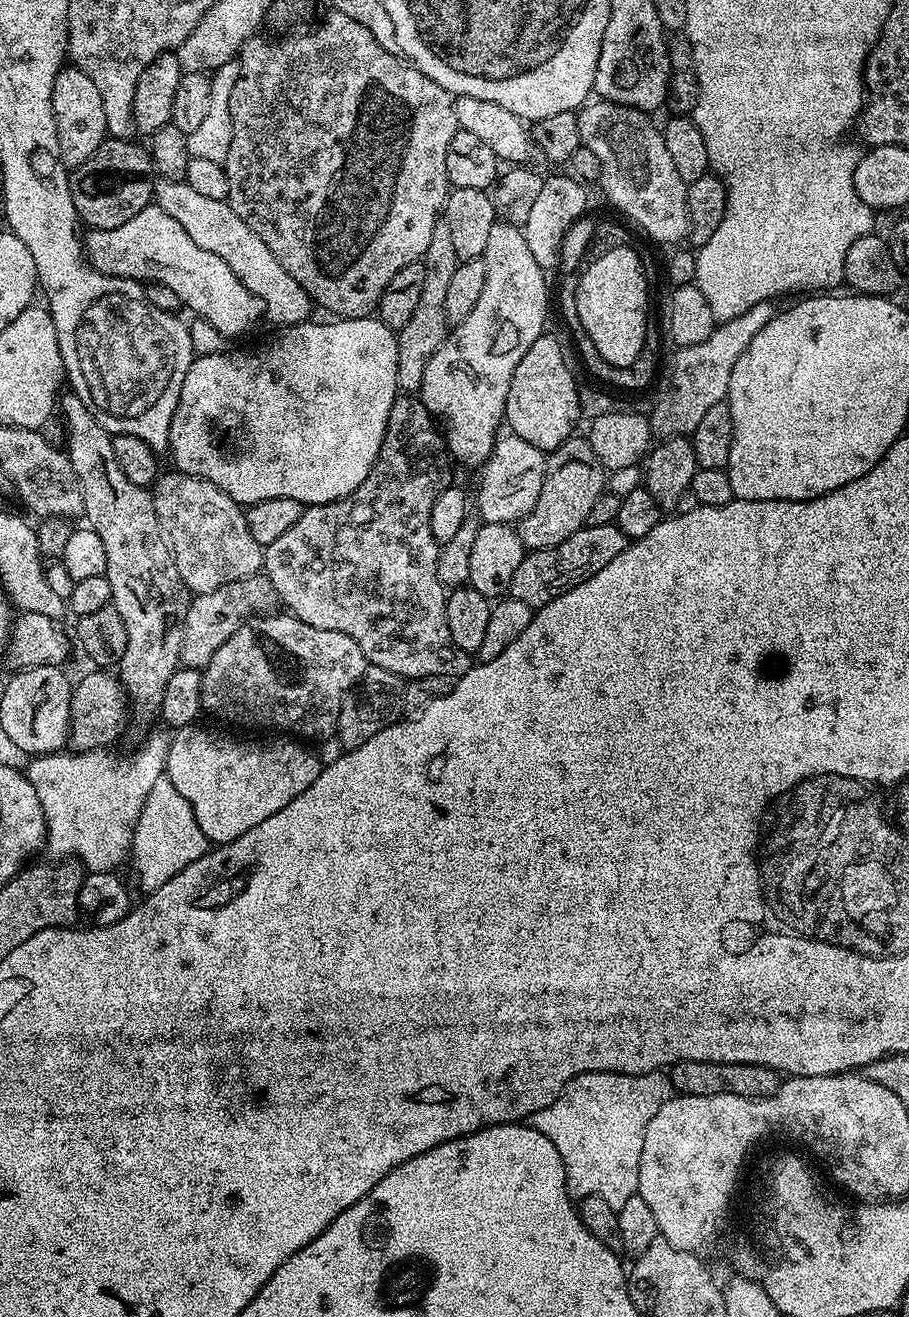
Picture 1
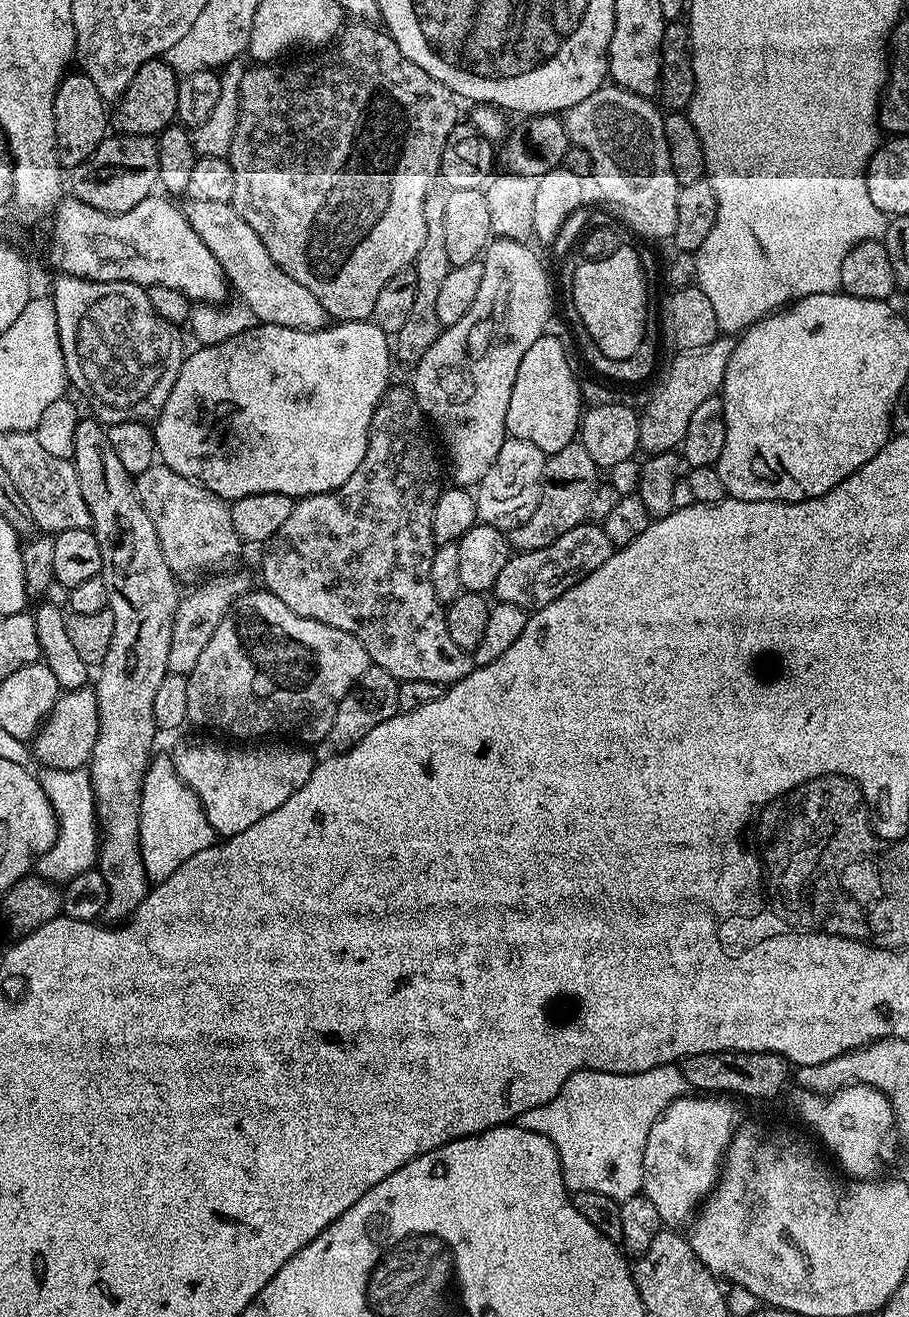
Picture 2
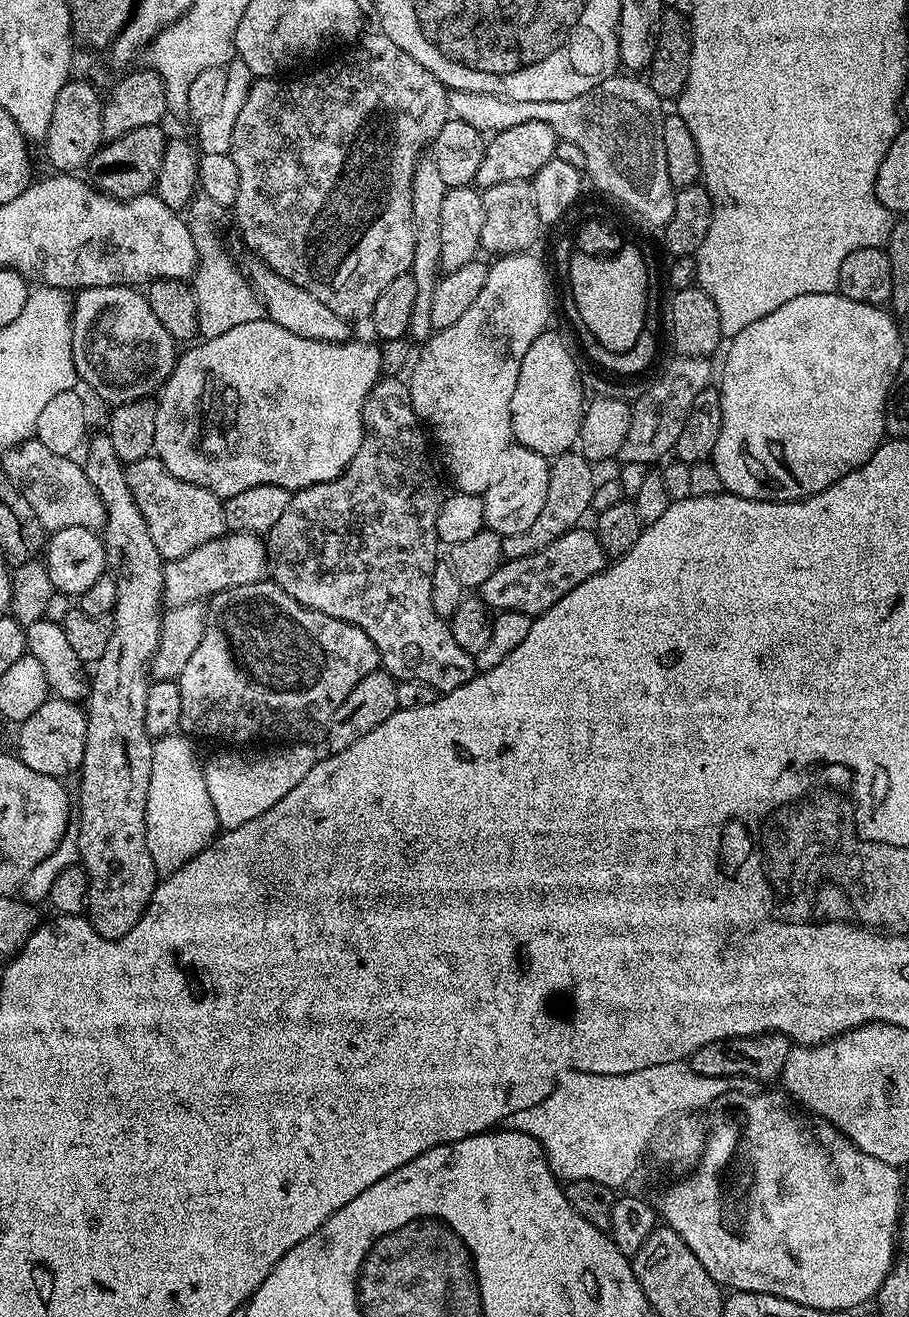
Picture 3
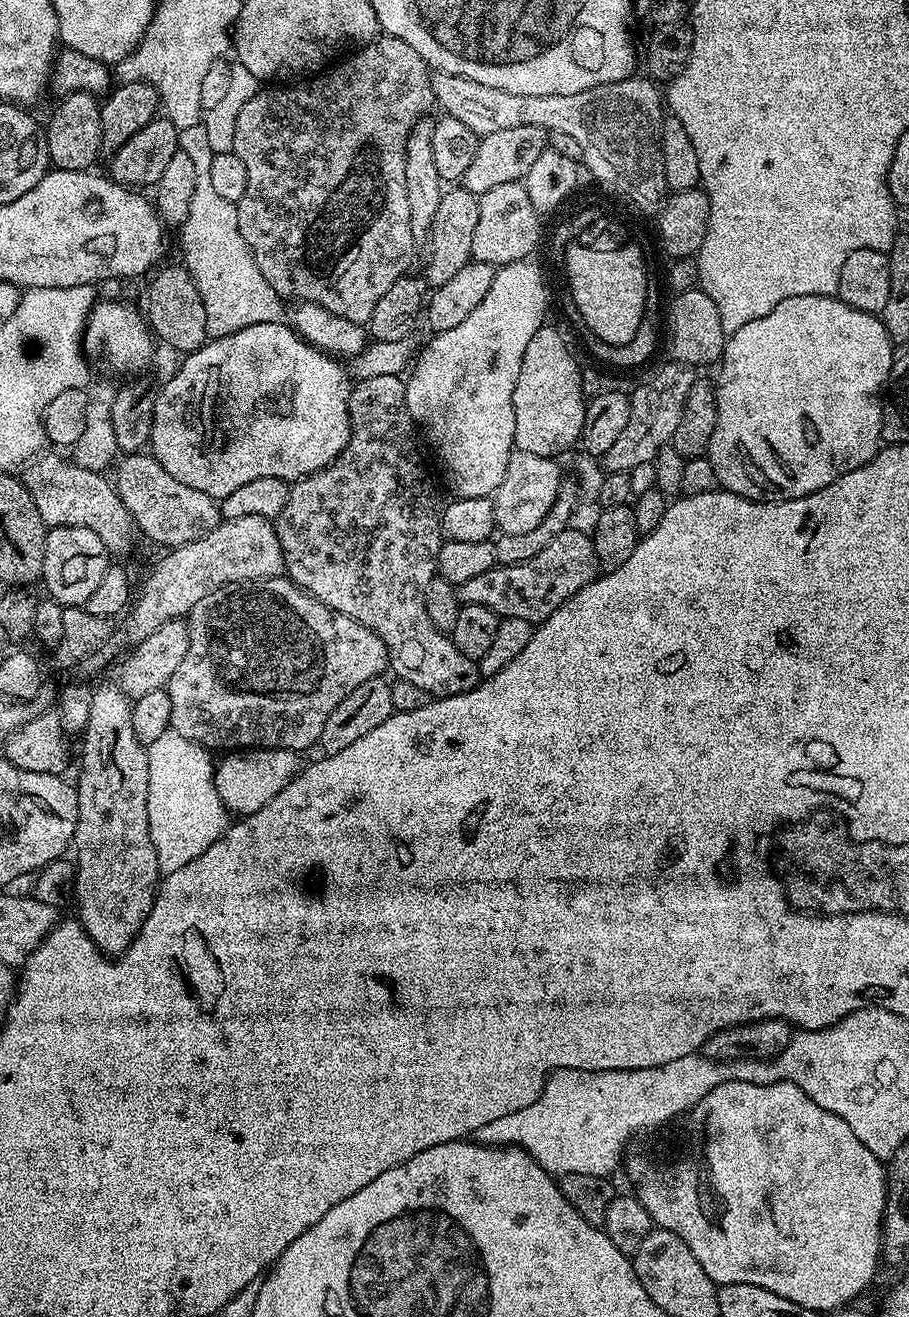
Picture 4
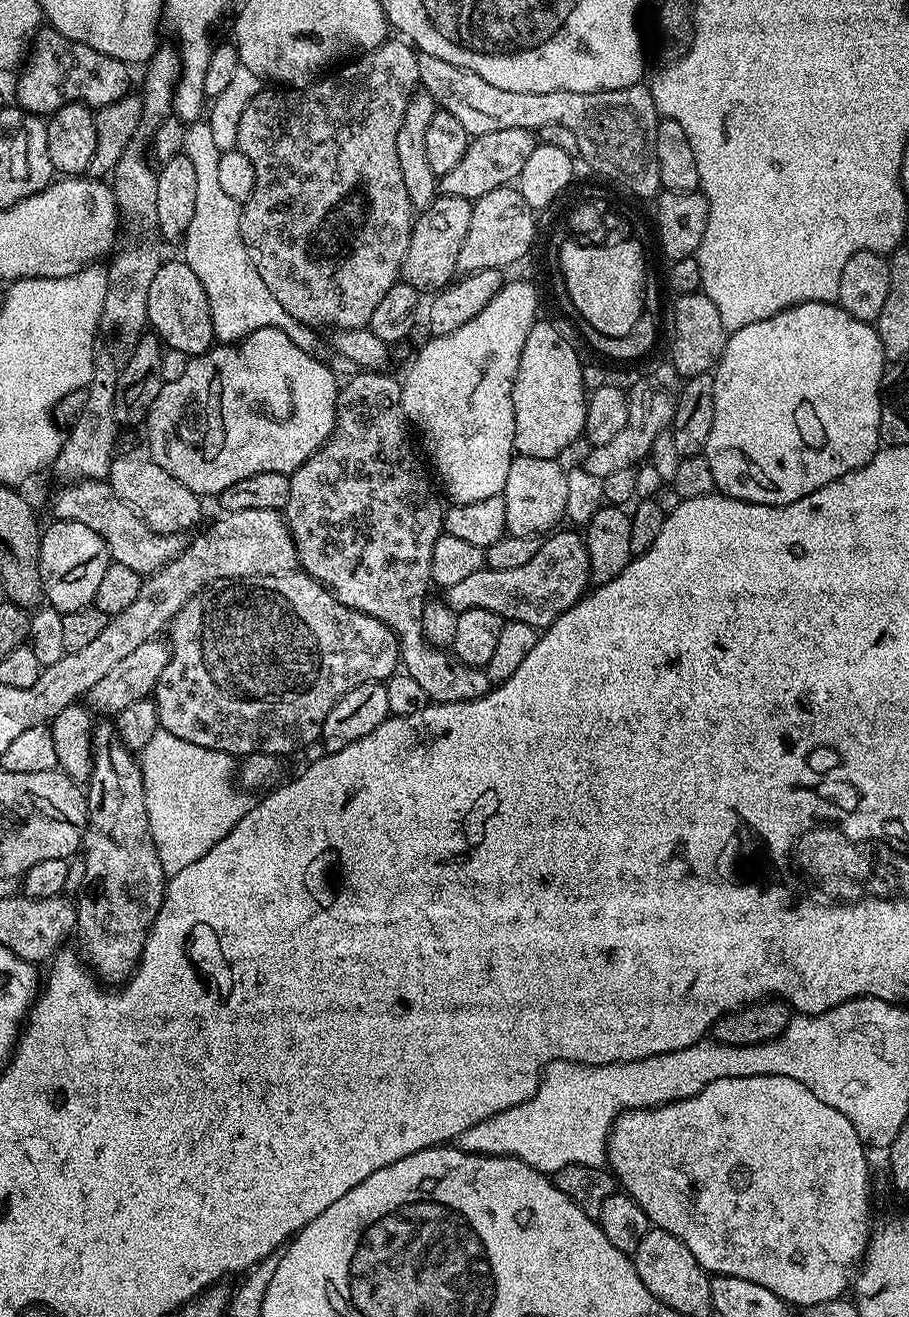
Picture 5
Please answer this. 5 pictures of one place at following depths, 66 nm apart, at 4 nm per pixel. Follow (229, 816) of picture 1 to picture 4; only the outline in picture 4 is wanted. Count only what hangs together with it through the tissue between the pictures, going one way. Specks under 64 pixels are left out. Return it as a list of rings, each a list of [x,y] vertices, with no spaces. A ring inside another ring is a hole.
[[[289,748],[236,750],[225,756],[228,757],[221,764],[219,761],[215,765],[218,798],[227,806],[229,813],[240,818],[262,810],[262,806],[266,806],[278,790],[285,788],[302,767],[301,753],[291,752]]]

